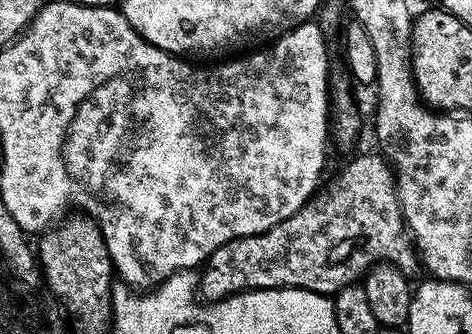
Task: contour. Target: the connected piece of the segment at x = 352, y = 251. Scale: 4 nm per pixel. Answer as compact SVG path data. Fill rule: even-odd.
M373 154L356 156L331 181L327 191L319 190L296 214L280 221L280 225L261 231L259 235L240 237L220 245L201 268L201 298L218 303L240 291L256 291L263 287L295 287L333 297L340 289L355 286L371 267L384 262L392 264L407 277L413 276L413 271L419 270L420 260L402 220L394 168L381 154Z

